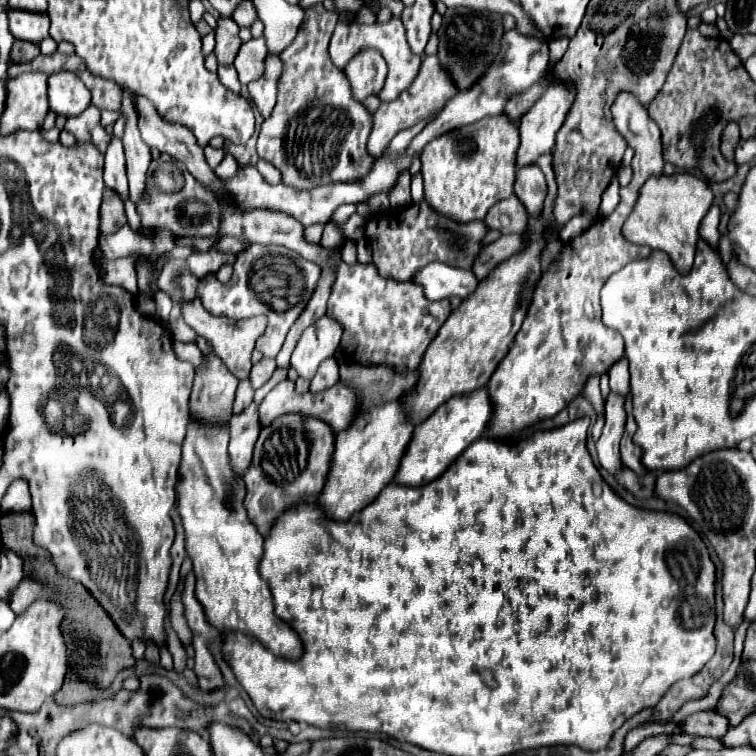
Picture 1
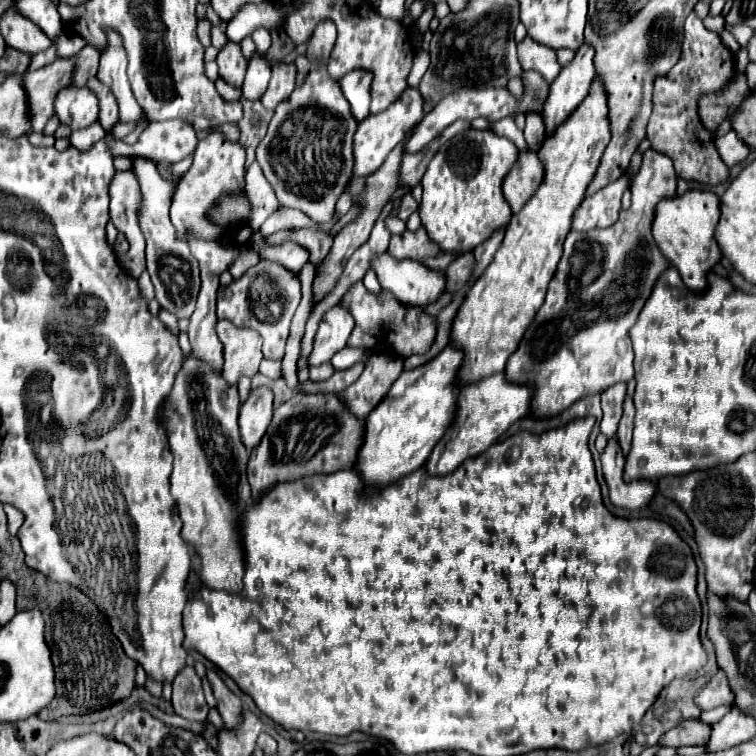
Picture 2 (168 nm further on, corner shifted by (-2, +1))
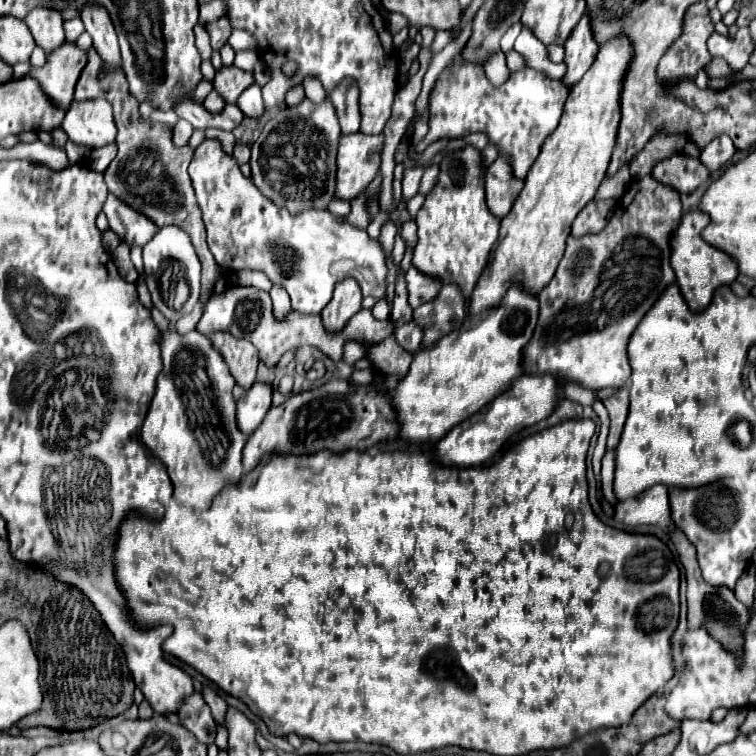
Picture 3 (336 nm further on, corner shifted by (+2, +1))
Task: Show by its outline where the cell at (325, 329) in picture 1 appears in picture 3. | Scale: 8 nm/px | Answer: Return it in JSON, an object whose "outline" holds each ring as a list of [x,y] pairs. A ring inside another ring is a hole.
{"outline":[[[346,277],[334,289],[332,301],[322,311],[322,321],[328,331],[340,331],[346,321],[360,311],[362,291],[358,289],[358,281],[354,277]]]}

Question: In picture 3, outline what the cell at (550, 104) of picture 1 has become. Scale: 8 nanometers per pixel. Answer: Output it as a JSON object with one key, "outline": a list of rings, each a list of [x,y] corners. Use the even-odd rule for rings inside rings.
{"outline":[[[588,11],[582,15],[582,21],[578,21],[578,25],[574,27],[574,33],[570,33],[564,47],[566,47],[564,63],[568,67],[568,73],[562,81],[566,87],[572,87],[590,69],[590,65],[594,63],[594,57],[598,53],[598,45],[594,41]]]}

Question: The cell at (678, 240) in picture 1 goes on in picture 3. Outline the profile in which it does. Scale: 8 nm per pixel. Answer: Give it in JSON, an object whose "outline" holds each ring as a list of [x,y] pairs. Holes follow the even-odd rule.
{"outline":[[[688,211],[684,213],[680,227],[676,229],[672,237],[672,267],[676,271],[676,283],[680,287],[682,297],[690,305],[690,311],[694,313],[710,305],[714,289],[722,285],[732,285],[738,277],[738,263],[732,257],[728,257],[724,251],[714,249],[712,245],[702,241],[700,233],[708,225],[708,221],[710,221],[708,215],[700,211]]]}

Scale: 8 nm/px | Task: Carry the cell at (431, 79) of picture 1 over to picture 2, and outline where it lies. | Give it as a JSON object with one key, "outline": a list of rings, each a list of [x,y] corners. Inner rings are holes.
{"outline":[[[408,87],[402,93],[402,97],[398,97],[398,101],[390,105],[390,109],[386,109],[386,113],[378,113],[378,117],[368,115],[366,121],[358,125],[358,131],[354,135],[354,159],[356,159],[354,175],[366,177],[368,173],[374,173],[376,169],[380,169],[388,153],[406,137],[410,129],[414,129],[414,125],[422,121],[422,117],[424,117],[424,105],[422,105],[422,95],[418,93],[416,87]]]}

